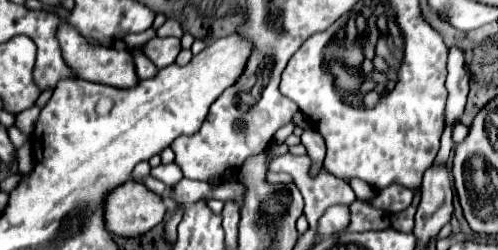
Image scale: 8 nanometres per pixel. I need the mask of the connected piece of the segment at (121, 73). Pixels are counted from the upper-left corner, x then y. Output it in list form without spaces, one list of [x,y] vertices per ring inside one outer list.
[[[61,22],[57,26],[57,42],[61,46],[61,56],[65,64],[75,72],[75,76],[89,80],[89,82],[99,82],[107,86],[119,86],[119,88],[129,88],[137,84],[137,74],[135,66],[131,60],[131,54],[127,50],[115,50],[111,46],[101,46],[101,44],[91,44],[87,38],[83,38],[71,24]]]

